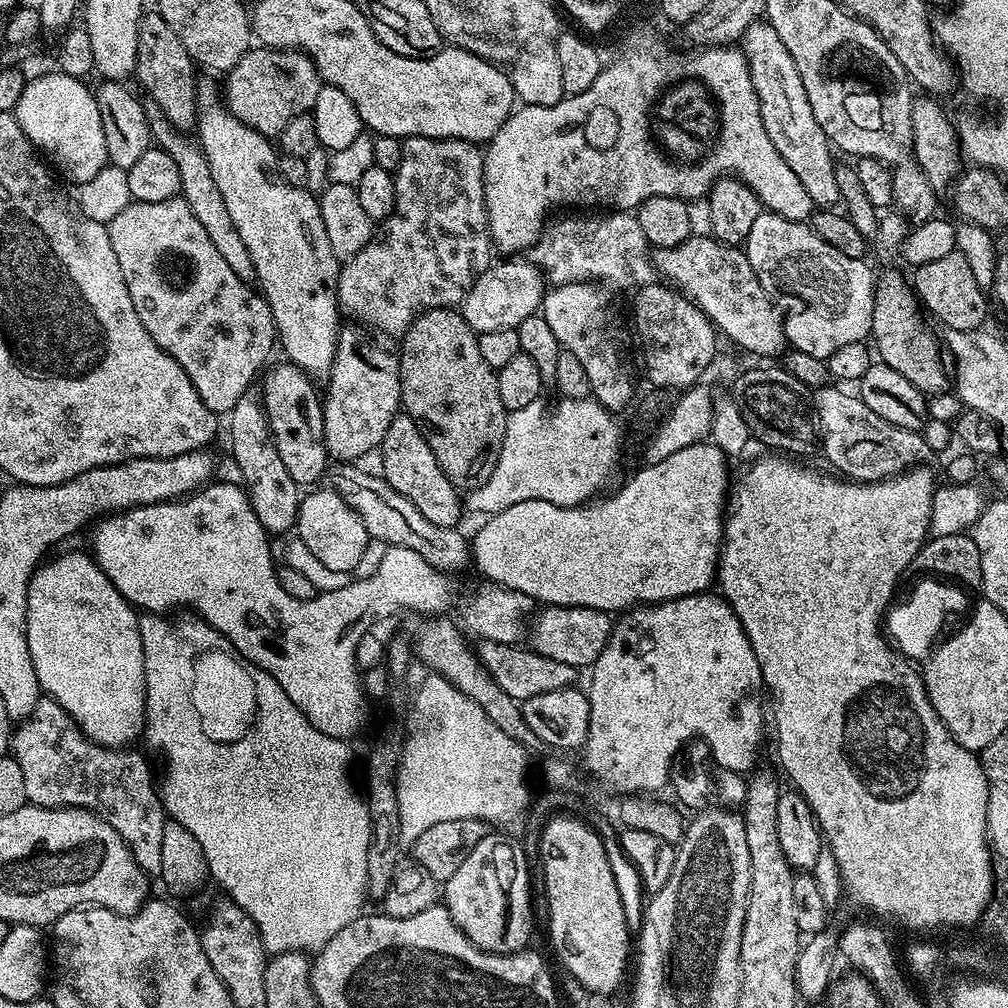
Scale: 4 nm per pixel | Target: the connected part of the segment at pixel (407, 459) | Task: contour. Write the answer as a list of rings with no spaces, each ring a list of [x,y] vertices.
[[[407,414],[396,415],[394,422],[390,422],[386,430],[384,441],[380,443],[379,456],[380,464],[384,467],[382,475],[385,482],[394,490],[398,490],[398,494],[402,494],[414,506],[418,506],[422,518],[434,522],[434,526],[447,528],[455,528],[461,523],[459,521],[460,504],[462,508],[461,493],[449,482],[446,474],[442,474],[442,466],[438,466],[438,458],[434,458],[434,450],[430,450],[414,418]]]

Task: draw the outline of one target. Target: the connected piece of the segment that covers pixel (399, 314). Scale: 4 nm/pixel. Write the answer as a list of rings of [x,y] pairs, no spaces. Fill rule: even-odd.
[[[425,136],[407,137],[400,149],[402,158],[394,173],[394,210],[373,231],[370,242],[362,246],[354,258],[343,261],[340,277],[336,280],[336,303],[345,317],[353,316],[357,325],[377,328],[395,338],[403,337],[404,331],[427,308],[459,305],[472,289],[476,277],[481,276],[494,260],[484,197],[483,151],[468,140],[439,140]]]

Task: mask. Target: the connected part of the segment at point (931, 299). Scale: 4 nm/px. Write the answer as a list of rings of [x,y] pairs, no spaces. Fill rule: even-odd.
[[[954,251],[942,258],[934,258],[934,262],[926,262],[911,273],[910,283],[927,315],[932,315],[938,323],[944,324],[945,329],[969,332],[985,327],[984,319],[988,316],[989,297],[985,289],[978,286],[970,265],[966,263],[966,258],[962,258],[960,252]]]

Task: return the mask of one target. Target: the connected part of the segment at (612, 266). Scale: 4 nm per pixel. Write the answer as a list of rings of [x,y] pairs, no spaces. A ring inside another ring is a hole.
[[[612,210],[607,214],[609,216],[568,214],[576,216],[553,219],[540,233],[530,249],[530,260],[544,273],[549,285],[603,282],[631,289],[633,285],[657,283],[658,273],[650,259],[650,245],[635,215],[628,210]]]

